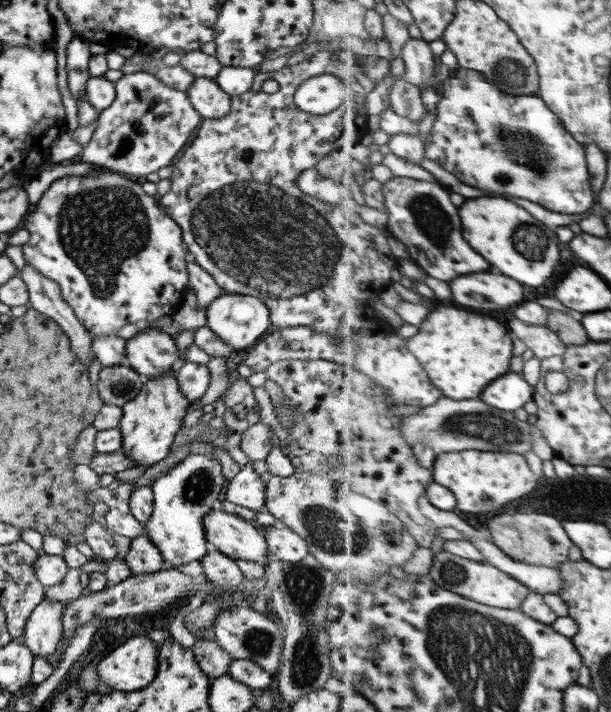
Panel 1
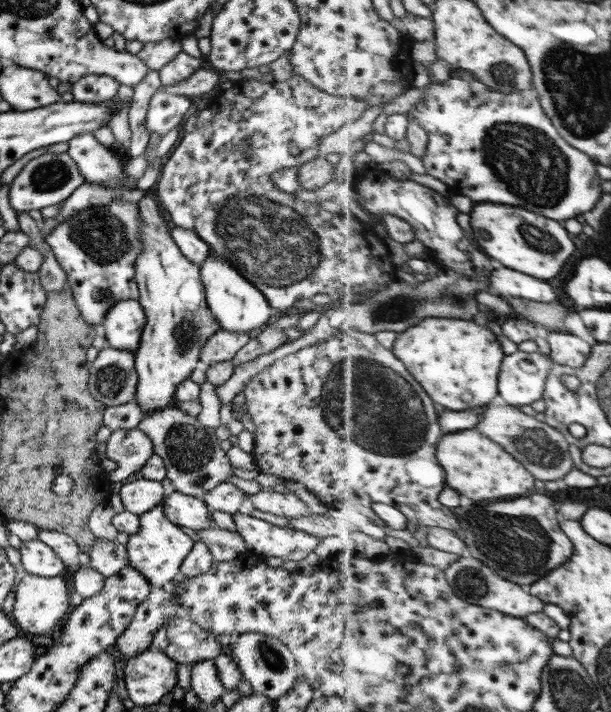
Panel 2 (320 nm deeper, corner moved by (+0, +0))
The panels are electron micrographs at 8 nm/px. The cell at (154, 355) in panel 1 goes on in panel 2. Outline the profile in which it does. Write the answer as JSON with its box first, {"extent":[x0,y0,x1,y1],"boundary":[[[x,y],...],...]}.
{"extent":[103,301,146,350],"boundary":[[[117,301],[106,310],[103,326],[104,338],[111,347],[130,350],[138,347],[139,337],[146,323],[141,305],[137,301]]]}

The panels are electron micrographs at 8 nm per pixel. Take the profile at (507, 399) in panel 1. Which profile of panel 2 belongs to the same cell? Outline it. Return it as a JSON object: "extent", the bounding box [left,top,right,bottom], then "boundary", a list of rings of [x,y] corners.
{"extent":[499,350,555,407],"boundary":[[[517,350],[507,355],[503,374],[499,376],[499,395],[507,404],[518,407],[543,399],[555,363],[552,355],[541,351]]]}

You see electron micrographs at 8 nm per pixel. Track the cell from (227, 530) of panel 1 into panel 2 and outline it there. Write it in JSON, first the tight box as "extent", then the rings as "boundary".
{"extent":[160,491,213,532],"boundary":[[[174,491],[169,496],[164,496],[160,504],[163,507],[163,517],[177,526],[199,532],[213,525],[203,500],[193,496]]]}

